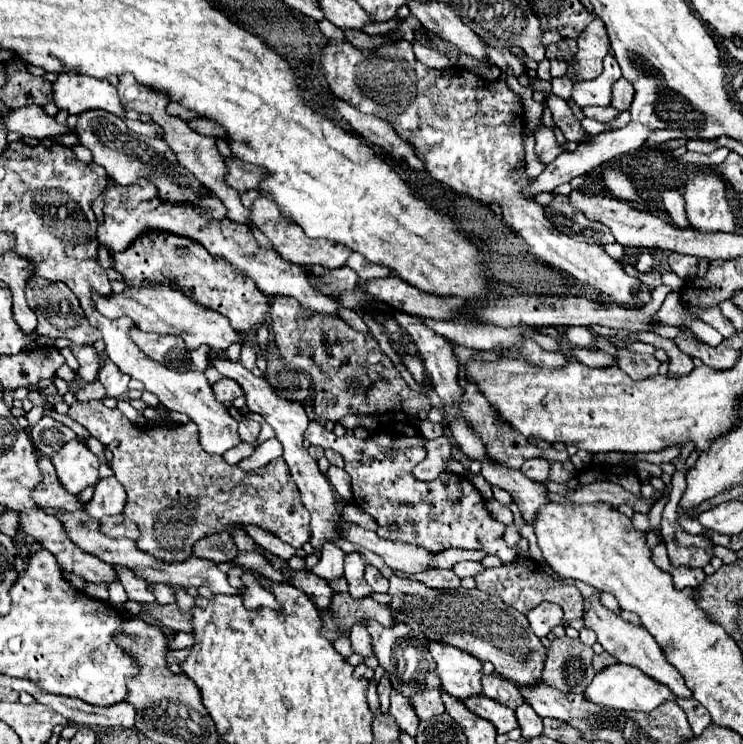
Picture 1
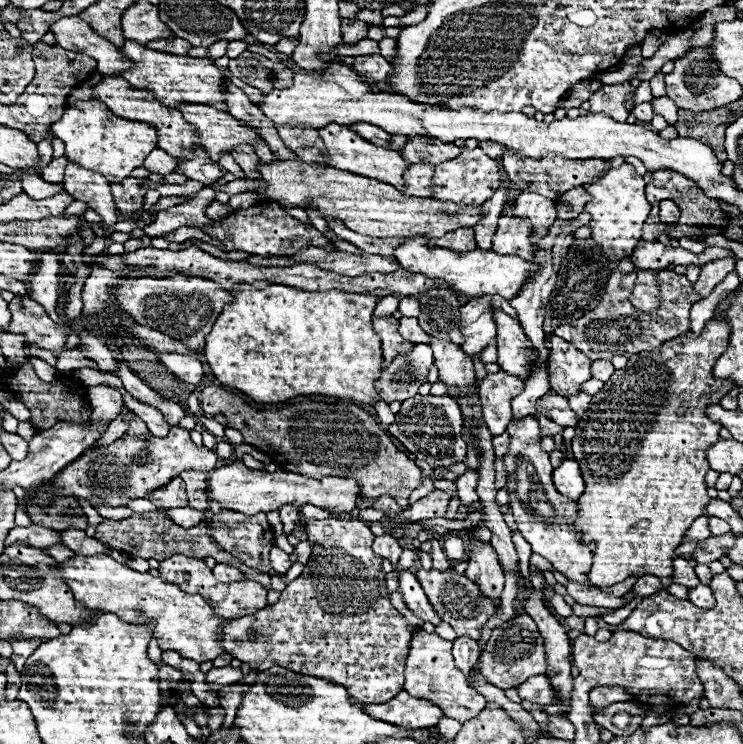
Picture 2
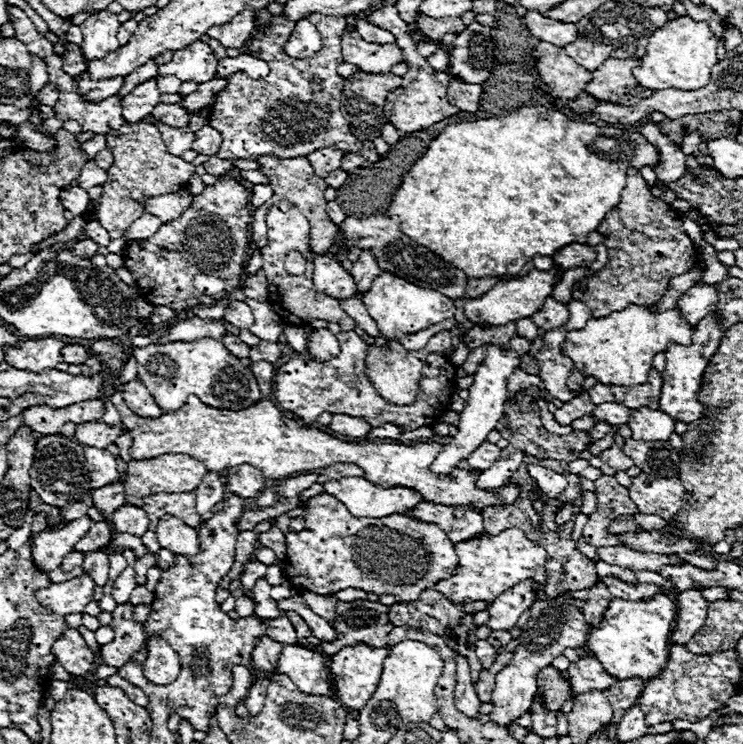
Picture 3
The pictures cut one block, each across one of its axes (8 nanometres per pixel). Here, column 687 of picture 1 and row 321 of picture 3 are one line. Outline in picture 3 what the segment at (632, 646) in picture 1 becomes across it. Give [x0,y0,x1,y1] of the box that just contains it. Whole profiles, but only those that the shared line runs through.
[676,286,716,326]

